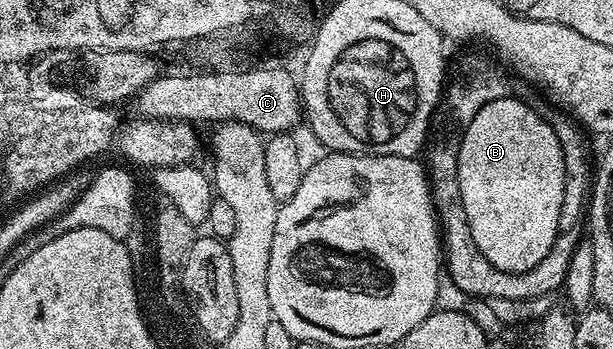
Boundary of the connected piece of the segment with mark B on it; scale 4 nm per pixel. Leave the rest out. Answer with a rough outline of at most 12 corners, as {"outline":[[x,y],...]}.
{"outline":[[531,104],[463,126],[455,184],[474,244],[530,271],[560,233],[564,156]]}

